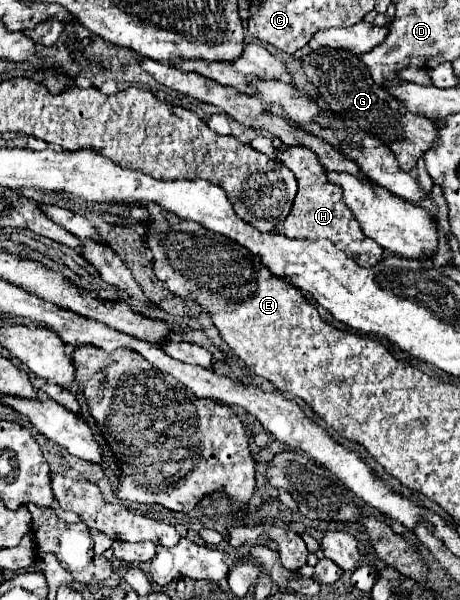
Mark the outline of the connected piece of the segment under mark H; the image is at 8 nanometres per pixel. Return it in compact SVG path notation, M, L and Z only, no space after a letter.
M301 145L287 147L287 151L277 153L281 163L289 167L299 183L299 191L293 203L289 217L283 223L283 233L291 239L329 239L337 249L347 253L349 259L357 261L361 267L373 267L381 261L383 249L369 237L363 235L357 219L341 201L341 187L327 181L323 165L317 161L317 155Z

